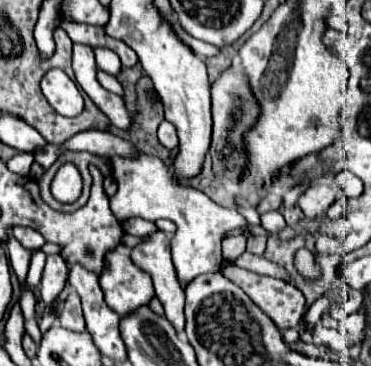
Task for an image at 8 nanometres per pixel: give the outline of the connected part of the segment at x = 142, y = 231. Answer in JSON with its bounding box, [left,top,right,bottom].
[121,217,157,237]

